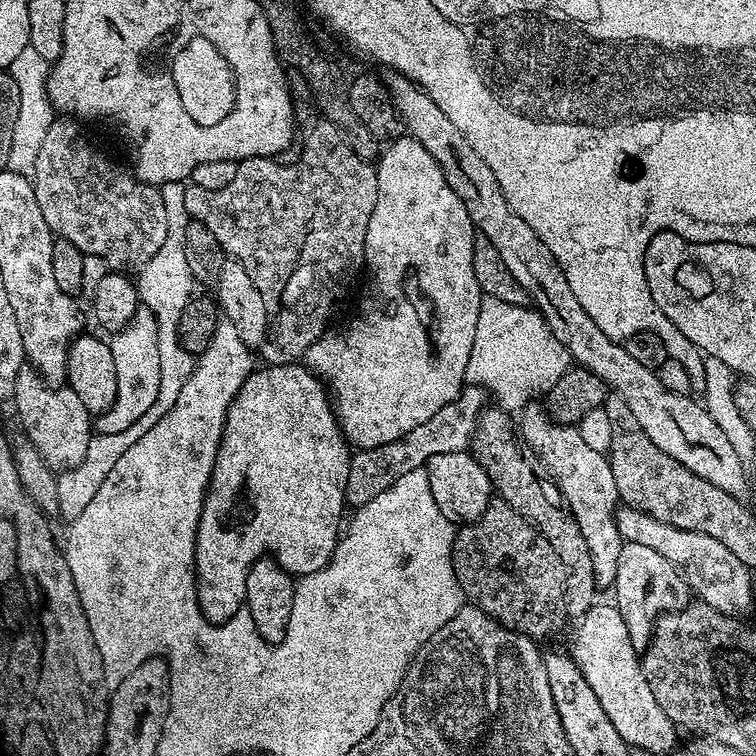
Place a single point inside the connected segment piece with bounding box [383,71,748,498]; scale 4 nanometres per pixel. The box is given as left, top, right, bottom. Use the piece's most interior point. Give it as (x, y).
(679, 426)

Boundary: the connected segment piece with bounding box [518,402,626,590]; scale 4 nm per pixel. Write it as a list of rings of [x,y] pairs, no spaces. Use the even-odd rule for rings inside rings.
[[[539,403],[528,404],[519,413],[519,435],[522,437],[523,443],[536,455],[536,459],[547,469],[549,476],[558,486],[558,490],[564,495],[568,509],[574,514],[574,518],[578,522],[578,530],[582,530],[582,536],[586,538],[586,546],[590,546],[590,562],[594,562],[594,582],[597,589],[611,589],[615,585],[618,574],[618,554],[622,554],[622,546],[626,543],[620,536],[616,525],[616,510],[621,499],[618,494],[618,486],[614,486],[612,464],[605,453],[590,447],[582,438],[579,427],[561,424],[560,421],[552,419],[547,407],[543,403]]]

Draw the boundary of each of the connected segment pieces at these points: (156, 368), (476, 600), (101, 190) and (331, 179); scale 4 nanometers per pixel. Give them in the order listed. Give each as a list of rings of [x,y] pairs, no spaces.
[[[134,324],[115,333],[109,341],[116,375],[118,376],[118,398],[106,414],[99,415],[94,422],[95,431],[104,435],[129,433],[136,422],[143,419],[157,402],[161,389],[161,362],[158,351],[157,324]]]
[[[493,502],[488,505],[486,514],[475,520],[473,524],[465,524],[457,531],[456,541],[452,547],[452,565],[464,591],[465,597],[475,607],[490,614],[502,626],[530,636],[533,640],[543,641],[543,636],[552,636],[564,628],[564,623],[570,620],[566,610],[564,595],[566,594],[566,574],[562,566],[562,558],[558,558],[554,546],[532,523],[518,510],[503,502]]]
[[[56,118],[47,131],[30,177],[34,198],[38,198],[38,210],[42,210],[42,218],[46,218],[46,226],[50,226],[53,237],[74,242],[85,256],[97,255],[112,270],[139,269],[162,249],[166,239],[166,209],[160,189],[138,179],[131,167],[123,168],[118,161],[99,152],[80,127],[79,119]]]
[[[319,118],[304,132],[304,145],[300,148],[300,157],[293,164],[279,164],[281,161],[267,156],[255,156],[249,160],[242,160],[238,163],[238,174],[234,174],[230,186],[222,190],[202,190],[202,186],[189,183],[185,190],[186,210],[191,219],[202,222],[214,238],[218,238],[220,249],[224,251],[225,257],[238,261],[242,266],[246,266],[246,274],[258,286],[258,294],[262,294],[262,302],[266,302],[266,314],[268,315],[268,334],[270,342],[260,345],[259,355],[264,355],[263,363],[270,364],[294,364],[303,361],[306,350],[318,342],[324,333],[329,331],[332,315],[340,308],[340,303],[348,296],[348,291],[352,288],[352,283],[356,280],[356,275],[366,268],[364,258],[364,247],[366,246],[366,226],[370,226],[370,214],[374,214],[374,206],[378,202],[378,178],[375,167],[367,164],[354,149],[348,145],[348,140],[343,136],[341,125],[332,123],[327,118]]]

